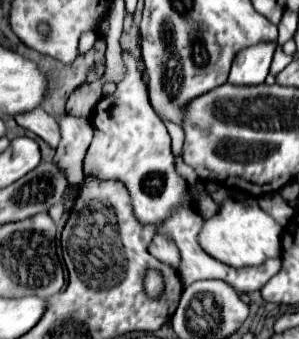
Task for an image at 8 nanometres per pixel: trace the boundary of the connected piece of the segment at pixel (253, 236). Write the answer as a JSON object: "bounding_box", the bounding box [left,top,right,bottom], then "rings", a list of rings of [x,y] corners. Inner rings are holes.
{"bounding_box":[200,199,282,267],"rings":[[[226,199],[220,205],[220,211],[214,217],[206,219],[204,229],[200,233],[200,245],[204,247],[204,251],[208,251],[208,255],[216,257],[218,261],[230,267],[252,267],[262,265],[266,259],[280,257],[280,235],[282,225],[272,221],[272,217],[260,209],[256,199]]]}

